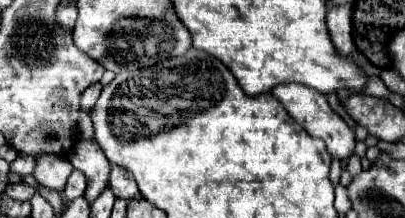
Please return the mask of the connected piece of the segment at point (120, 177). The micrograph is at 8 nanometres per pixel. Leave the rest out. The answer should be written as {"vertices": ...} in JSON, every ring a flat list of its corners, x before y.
{"vertices":[[111,165,111,177,109,177,109,187,113,189,115,197,121,199,141,199,141,193,137,191,137,183,133,183,133,175,129,171]]}

